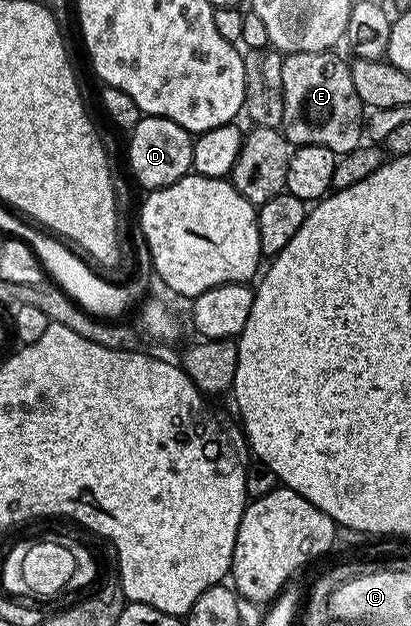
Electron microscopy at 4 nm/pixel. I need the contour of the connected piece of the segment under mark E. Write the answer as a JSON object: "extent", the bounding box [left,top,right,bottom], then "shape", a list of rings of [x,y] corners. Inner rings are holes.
{"extent":[281,52,364,157],"shape":[[[292,52],[283,55],[283,122],[281,131],[286,133],[291,145],[307,144],[324,146],[332,150],[335,157],[347,156],[349,152],[358,152],[358,143],[362,140],[362,113],[364,107],[350,74],[351,65],[340,57],[328,52]]]}

